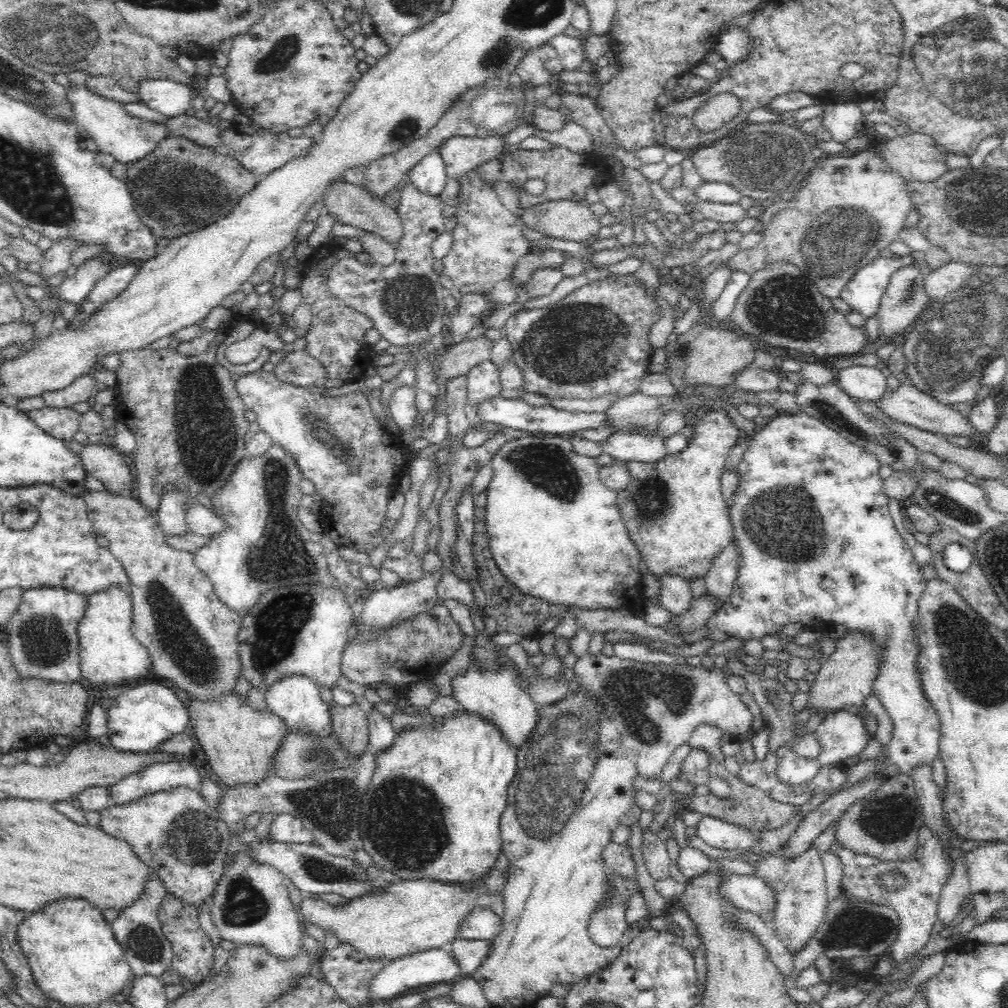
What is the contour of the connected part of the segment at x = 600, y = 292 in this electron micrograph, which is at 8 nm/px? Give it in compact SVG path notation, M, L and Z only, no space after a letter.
M635 273L613 274L574 290L560 302L542 308L521 309L510 316L503 330L513 344L515 361L524 377L522 390L548 399L584 400L612 395L625 397L638 391L644 377L650 373L648 364L654 350L648 333L662 316L660 307L645 287L648 286Z

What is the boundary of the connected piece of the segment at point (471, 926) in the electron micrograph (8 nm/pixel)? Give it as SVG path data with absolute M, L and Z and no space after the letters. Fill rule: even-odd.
M489 906L476 907L463 920L458 936L466 940L491 940L501 930L501 919Z

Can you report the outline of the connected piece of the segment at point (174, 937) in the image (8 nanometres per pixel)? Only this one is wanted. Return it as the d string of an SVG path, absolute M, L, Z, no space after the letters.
M168 894L161 902L158 918L162 925L161 929L173 948L171 968L181 974L184 981L201 982L210 973L214 964L214 944L200 927L196 907Z

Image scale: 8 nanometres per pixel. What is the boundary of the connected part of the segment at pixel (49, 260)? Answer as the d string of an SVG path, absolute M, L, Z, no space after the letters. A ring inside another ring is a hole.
M70 236L54 240L50 248L45 250L44 256L39 262L42 267L40 268L40 276L48 279L55 274L65 272L71 266L70 257L83 245L86 245L85 242Z

